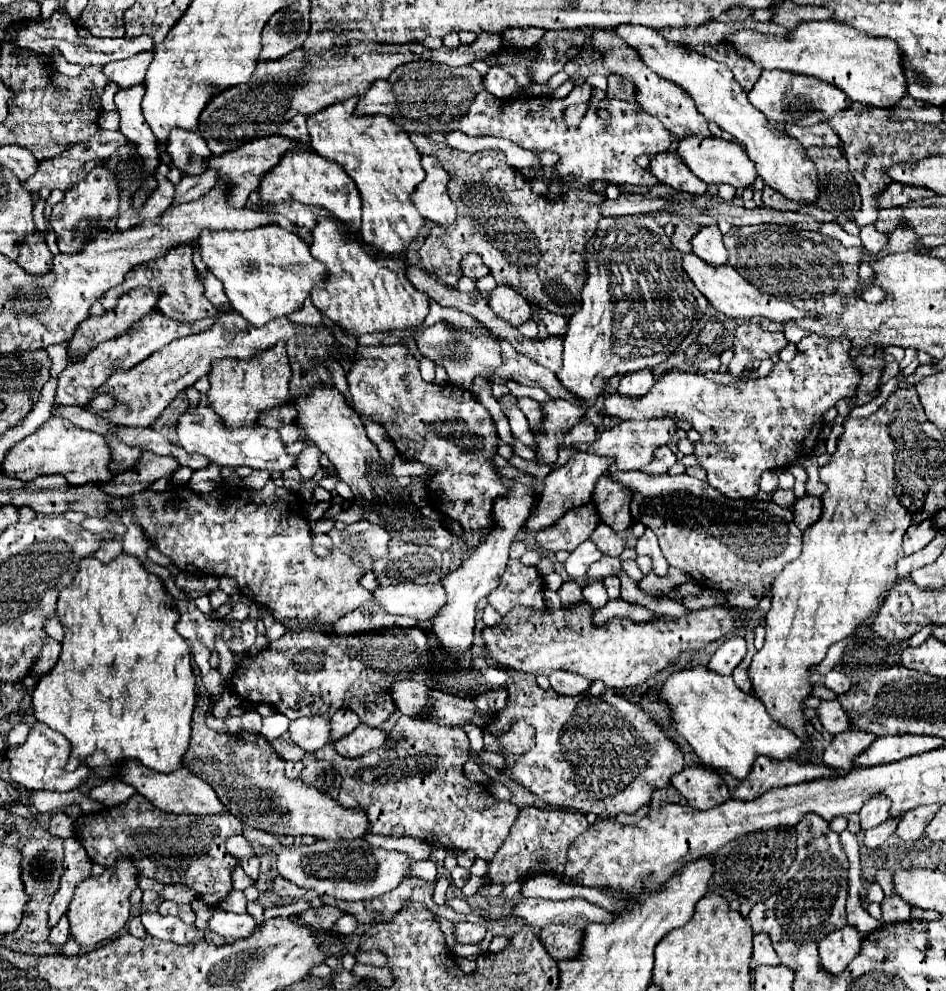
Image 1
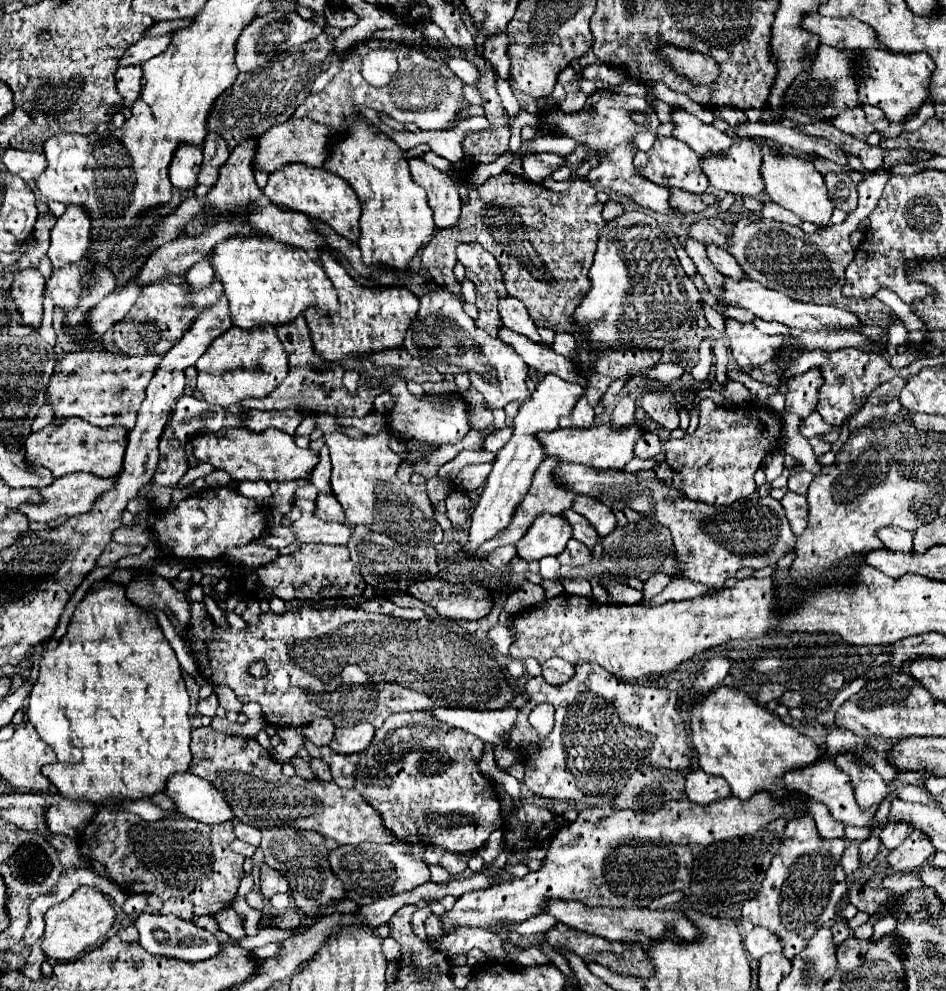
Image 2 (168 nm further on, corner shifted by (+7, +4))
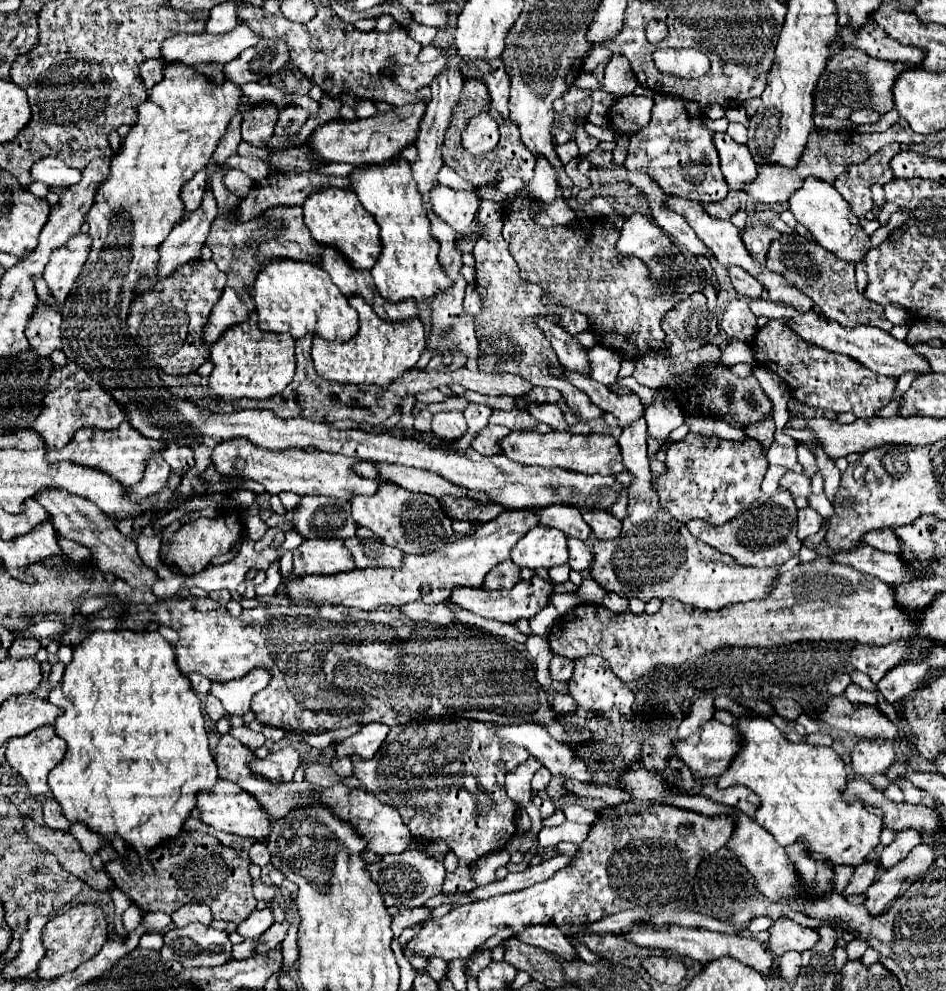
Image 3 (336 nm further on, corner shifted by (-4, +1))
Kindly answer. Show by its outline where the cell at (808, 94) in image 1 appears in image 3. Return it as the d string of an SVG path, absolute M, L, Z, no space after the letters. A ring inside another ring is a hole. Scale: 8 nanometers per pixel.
M842 49L840 53L832 55L826 69L822 71L818 85L814 89L814 109L818 115L848 119L852 111L872 107L878 113L888 113L894 109L892 101L892 85L900 71L910 67L910 63L902 61L882 61L870 57L856 49Z

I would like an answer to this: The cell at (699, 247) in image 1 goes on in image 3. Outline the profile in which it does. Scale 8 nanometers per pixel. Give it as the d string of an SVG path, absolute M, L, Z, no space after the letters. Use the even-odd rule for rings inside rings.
M728 267L728 273L730 273L730 281L738 295L752 297L752 299L760 297L762 285L758 283L758 279L754 279L752 275L746 275L746 271L742 271L742 267Z

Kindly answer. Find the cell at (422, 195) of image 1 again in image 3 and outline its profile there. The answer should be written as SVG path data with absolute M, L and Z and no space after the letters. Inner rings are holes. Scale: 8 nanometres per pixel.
M436 185L430 191L430 203L436 217L446 221L456 233L466 235L480 207L480 199L476 201L476 193L472 191L456 191L444 185Z

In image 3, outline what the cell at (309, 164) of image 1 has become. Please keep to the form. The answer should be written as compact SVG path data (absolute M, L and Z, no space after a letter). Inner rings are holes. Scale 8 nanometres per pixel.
M314 191L310 199L302 205L304 209L304 223L310 229L312 237L318 243L328 243L338 247L344 257L352 263L356 269L372 269L378 255L380 255L380 237L378 237L378 223L374 217L362 207L354 191Z

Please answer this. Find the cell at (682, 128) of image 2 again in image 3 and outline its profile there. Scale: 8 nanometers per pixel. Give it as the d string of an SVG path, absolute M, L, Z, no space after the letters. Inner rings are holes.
M714 133L712 141L718 149L726 183L730 185L730 189L740 191L742 183L748 183L756 177L756 165L754 157L750 155L750 149L746 145L736 143L728 133Z

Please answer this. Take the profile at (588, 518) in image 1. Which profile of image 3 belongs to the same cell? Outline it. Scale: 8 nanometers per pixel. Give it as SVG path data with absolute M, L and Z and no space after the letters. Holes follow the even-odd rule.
M536 525L530 529L520 543L512 549L512 559L520 567L554 567L554 565L564 565L568 561L568 537L566 533L554 529L554 527L542 527Z

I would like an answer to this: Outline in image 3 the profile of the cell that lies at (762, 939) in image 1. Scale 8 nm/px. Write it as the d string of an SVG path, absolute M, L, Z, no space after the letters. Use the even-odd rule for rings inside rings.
M784 917L778 919L768 931L770 931L768 951L774 957L780 957L782 953L786 953L790 949L802 953L806 949L812 949L820 939L816 931L812 931L808 927L802 927L802 925L796 925L794 921L784 919Z

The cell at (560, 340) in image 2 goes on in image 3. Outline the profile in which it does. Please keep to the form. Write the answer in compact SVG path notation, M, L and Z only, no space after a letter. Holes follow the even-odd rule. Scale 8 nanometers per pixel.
M600 345L590 347L588 355L590 355L590 377L600 381L602 385L614 383L620 371L620 361L622 361L620 355Z

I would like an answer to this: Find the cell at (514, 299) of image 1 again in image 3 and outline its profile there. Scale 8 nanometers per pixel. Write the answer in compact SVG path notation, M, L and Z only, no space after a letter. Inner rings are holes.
M534 319L534 323L538 323L538 331L542 331L542 335L546 335L546 339L550 341L552 349L556 351L560 363L566 369L578 371L578 373L588 373L588 357L586 357L586 349L582 349L572 335L566 335L566 331L562 331L562 327L554 325L554 323L544 323L544 319Z

